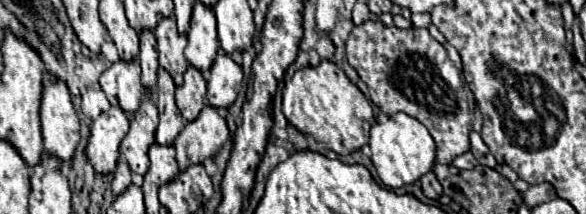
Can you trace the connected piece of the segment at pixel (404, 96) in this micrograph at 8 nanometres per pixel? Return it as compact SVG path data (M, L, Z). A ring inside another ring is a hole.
M367 20L353 26L345 46L349 64L369 88L371 102L387 116L405 112L417 118L437 144L439 164L449 164L455 156L471 150L469 132L473 114L463 90L461 72L427 28L401 30L397 26L385 26L381 20Z

